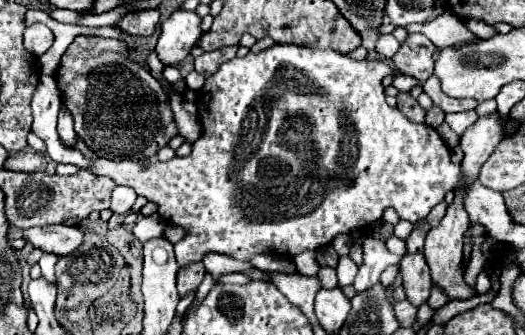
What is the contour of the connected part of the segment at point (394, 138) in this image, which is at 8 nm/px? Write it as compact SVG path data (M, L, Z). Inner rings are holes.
M274 44L268 50L260 54L246 54L244 58L232 58L224 62L216 74L206 78L206 84L200 88L200 102L198 114L204 126L204 134L194 142L194 150L186 158L174 158L170 162L160 162L158 158L152 160L108 160L108 158L86 158L80 150L66 150L62 142L58 142L58 132L56 132L56 118L60 112L60 98L58 98L58 88L54 82L54 76L40 76L40 82L36 86L36 92L32 96L32 114L34 114L34 126L32 132L40 136L46 142L48 156L56 162L62 164L74 164L78 168L84 168L96 176L108 176L112 178L118 186L130 186L138 196L144 196L150 202L158 204L158 214L176 226L182 226L186 236L174 244L176 260L180 268L186 268L194 262L200 262L208 252L218 252L232 256L236 260L248 262L256 254L292 254L298 256L304 250L318 250L324 246L330 246L338 234L352 234L354 230L366 232L374 222L378 222L384 214L386 208L394 208L400 218L408 222L418 222L424 220L426 214L444 200L444 196L452 190L458 190L458 184L462 182L462 166L454 164L450 160L450 148L446 142L440 138L440 134L428 126L428 124L414 124L406 116L398 112L398 108L392 108L386 104L384 98L384 86L382 80L384 76L394 76L394 70L382 62L382 60L352 60L348 54L338 54L336 50L320 50L320 48L302 48L302 46L286 46L286 44Z

